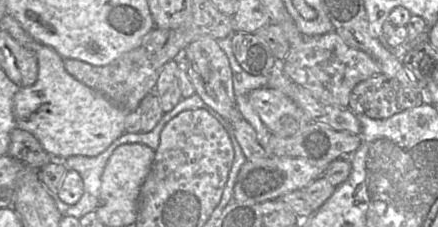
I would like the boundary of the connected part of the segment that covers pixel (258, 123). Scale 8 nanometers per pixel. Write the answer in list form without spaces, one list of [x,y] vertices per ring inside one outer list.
[[[231,34],[216,41],[229,61],[237,107],[243,118],[254,128],[261,144],[266,148],[266,140],[271,134],[250,104],[249,95],[251,91],[267,86],[269,78],[263,75],[252,75],[242,70],[233,54]]]

